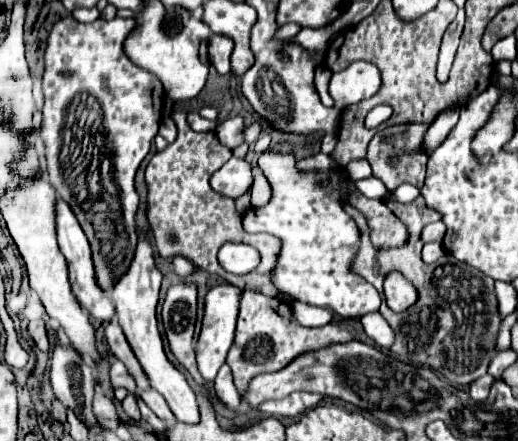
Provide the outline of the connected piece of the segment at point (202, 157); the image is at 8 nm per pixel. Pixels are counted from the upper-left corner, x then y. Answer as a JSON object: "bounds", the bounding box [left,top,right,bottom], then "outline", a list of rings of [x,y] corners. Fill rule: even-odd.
{"bounds":[145,110,281,296],"outline":[[[171,110],[169,116],[175,116],[177,124],[177,140],[169,144],[165,150],[157,152],[145,170],[145,182],[147,182],[147,222],[151,228],[151,234],[155,238],[155,246],[161,258],[169,258],[173,254],[187,256],[193,264],[199,268],[221,276],[229,284],[241,288],[241,290],[255,290],[267,296],[281,296],[277,288],[269,282],[267,270],[275,264],[277,252],[279,252],[279,240],[265,234],[267,244],[267,260],[263,256],[261,270],[257,274],[229,274],[225,272],[217,262],[217,250],[225,242],[251,242],[255,240],[251,234],[247,234],[241,226],[241,218],[235,210],[233,198],[225,198],[223,194],[217,194],[211,190],[209,180],[213,172],[217,172],[233,154],[227,146],[223,146],[215,132],[195,132],[185,120],[185,112]],[[167,234],[177,234],[177,242],[169,244]]]}

